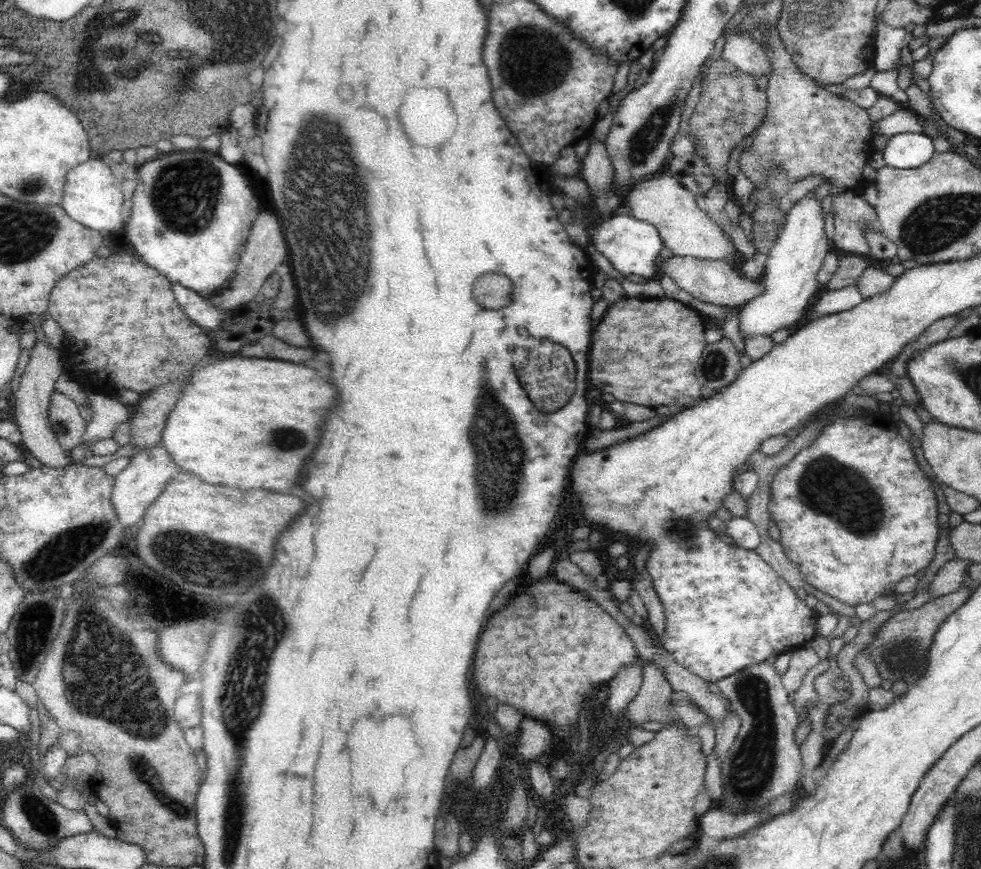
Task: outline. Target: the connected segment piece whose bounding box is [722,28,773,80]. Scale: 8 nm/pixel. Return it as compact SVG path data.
M736 28L730 30L726 36L728 38L722 56L740 67L740 70L744 70L744 73L768 80L773 68L770 57L760 49L760 45L754 43L751 38L741 38Z

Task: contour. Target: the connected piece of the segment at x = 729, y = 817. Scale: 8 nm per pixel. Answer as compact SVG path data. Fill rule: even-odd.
M712 808L699 818L698 830L712 839L738 837L740 833L758 826L764 814L726 814L720 808Z

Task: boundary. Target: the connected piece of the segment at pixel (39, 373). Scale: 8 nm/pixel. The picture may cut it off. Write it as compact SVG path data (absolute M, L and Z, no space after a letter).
M46 342L29 350L29 363L25 366L24 376L20 380L20 390L16 392L14 405L15 423L22 435L20 448L24 453L30 454L40 462L40 466L48 469L64 470L72 465L70 454L66 452L57 441L56 435L49 421L49 402L54 390L54 384L63 374L62 356L60 350L48 348Z

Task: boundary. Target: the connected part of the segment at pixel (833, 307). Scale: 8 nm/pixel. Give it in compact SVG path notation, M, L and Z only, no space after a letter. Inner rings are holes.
M848 286L838 290L827 290L822 292L816 305L812 306L810 316L824 318L830 314L840 314L851 310L863 302L862 295L856 286Z

